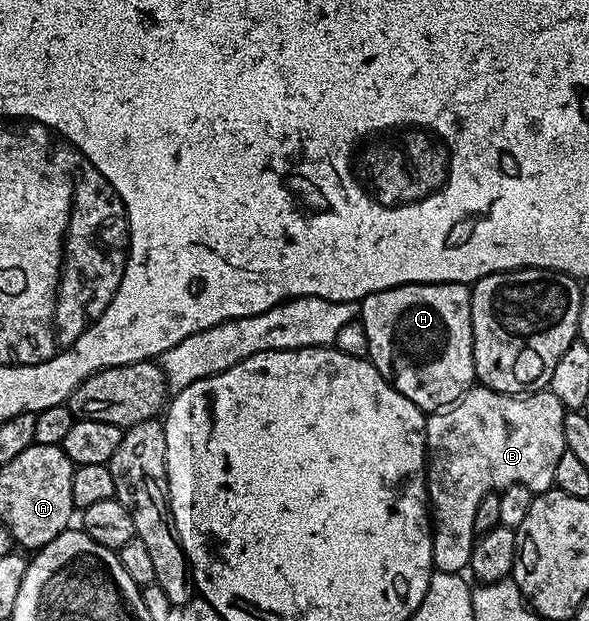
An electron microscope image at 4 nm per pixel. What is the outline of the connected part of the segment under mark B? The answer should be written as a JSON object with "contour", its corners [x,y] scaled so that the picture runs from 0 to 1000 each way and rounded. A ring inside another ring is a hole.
{"contour":[[[808,618],[779,644],[752,660],[744,660],[725,668],[720,683],[720,709],[723,713],[723,762],[727,765],[727,807],[730,810],[730,828],[737,836],[733,849],[733,908],[745,921],[764,921],[779,924],[796,916],[795,903],[801,894],[801,874],[805,871],[805,824],[812,824],[812,812],[818,799],[857,789],[862,783],[886,779],[903,789],[905,797],[920,795],[927,789],[939,787],[941,752],[947,749],[947,739],[958,733],[958,704],[954,702],[954,676],[958,675],[961,657],[941,638],[935,628],[925,625],[888,638],[873,634],[847,634],[832,625]]]}

